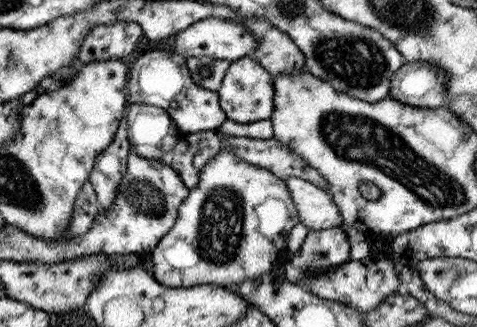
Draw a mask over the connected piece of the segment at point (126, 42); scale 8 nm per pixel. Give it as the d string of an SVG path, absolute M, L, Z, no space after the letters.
M114 20L112 24L94 24L92 28L88 28L88 32L82 38L82 44L78 50L78 60L82 64L88 62L99 62L108 60L123 61L126 55L133 55L136 44L139 43L142 30L141 27L134 22Z

